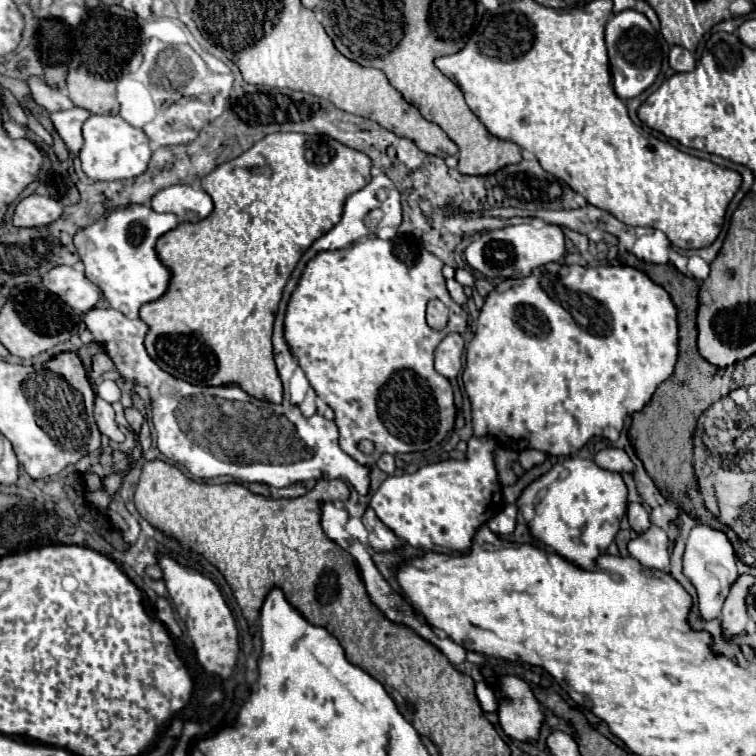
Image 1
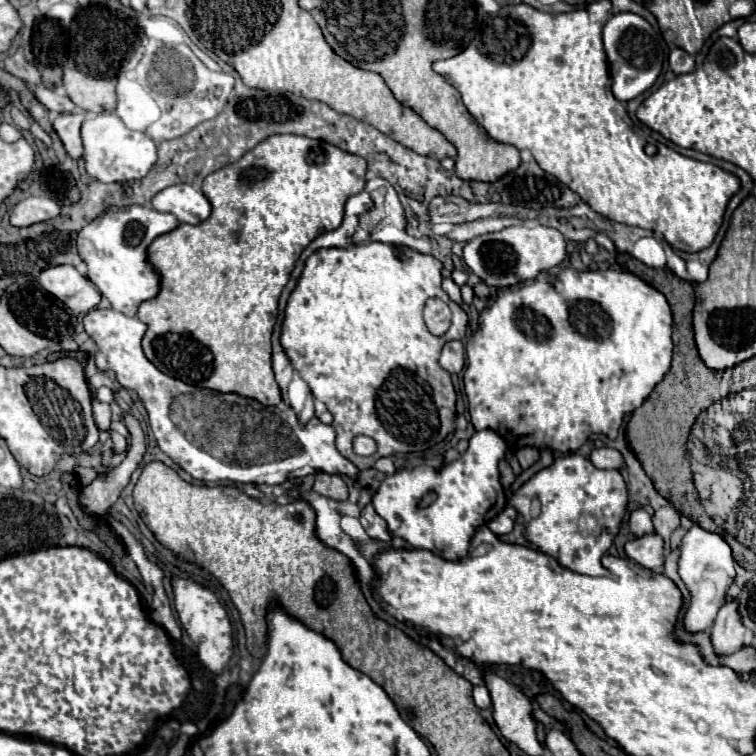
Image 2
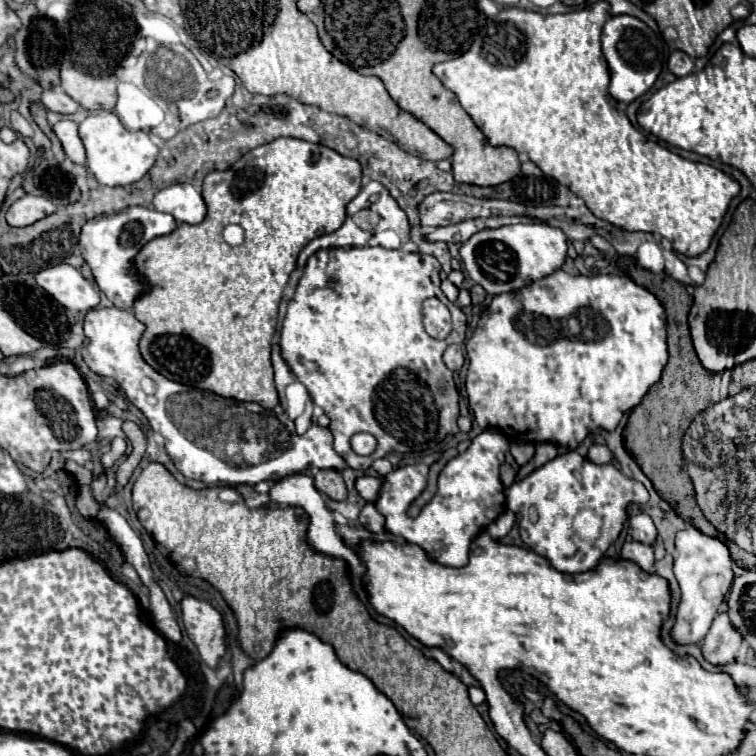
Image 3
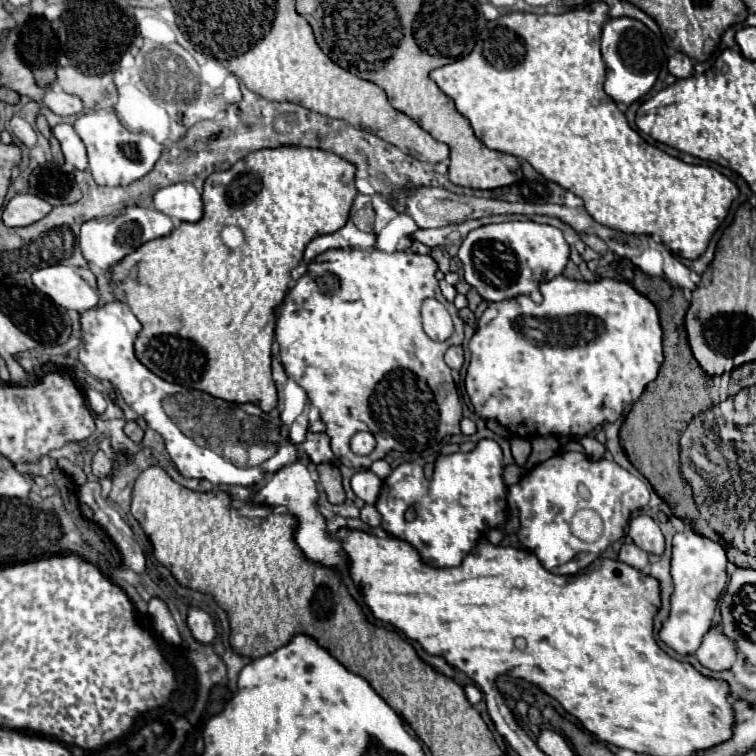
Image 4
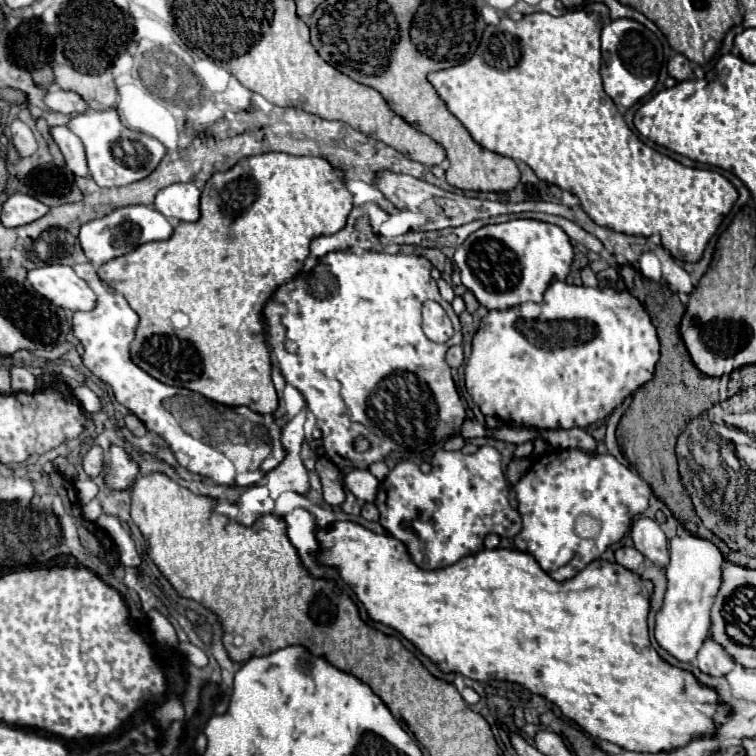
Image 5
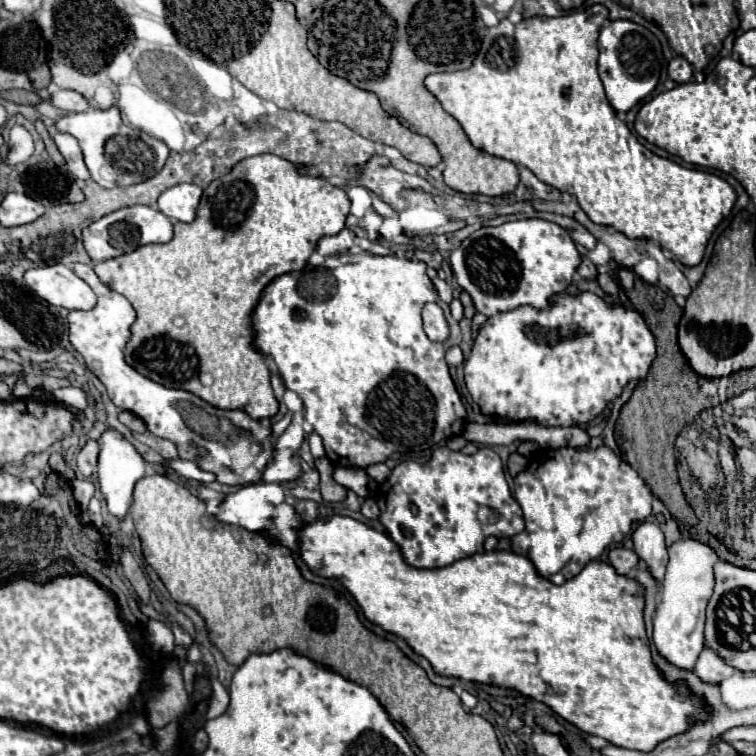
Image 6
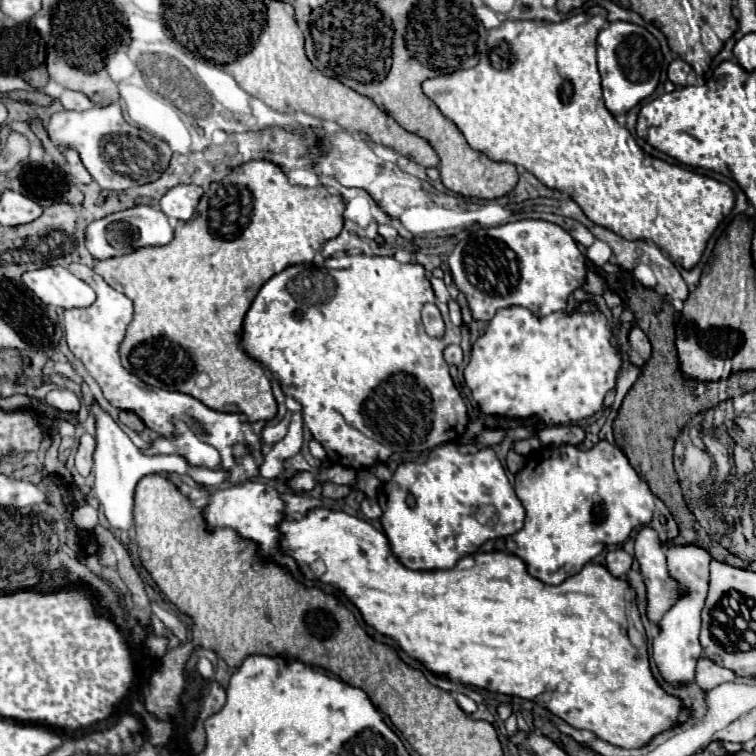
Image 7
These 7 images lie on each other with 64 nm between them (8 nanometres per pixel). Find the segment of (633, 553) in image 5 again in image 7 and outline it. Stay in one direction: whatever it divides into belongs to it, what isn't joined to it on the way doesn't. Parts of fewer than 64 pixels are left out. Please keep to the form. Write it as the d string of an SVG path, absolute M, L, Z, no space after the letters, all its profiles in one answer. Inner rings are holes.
M614 548L606 554L606 568L616 578L622 578L630 570L630 566L632 566L632 556L622 548Z

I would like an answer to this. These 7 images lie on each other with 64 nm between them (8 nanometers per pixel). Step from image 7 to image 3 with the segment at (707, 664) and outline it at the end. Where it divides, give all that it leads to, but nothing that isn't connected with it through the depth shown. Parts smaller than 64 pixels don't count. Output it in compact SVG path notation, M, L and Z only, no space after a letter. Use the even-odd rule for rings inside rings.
M726 612L716 616L708 634L702 640L702 656L706 662L714 666L724 666L728 662L738 661L739 654L754 654L734 628L730 628L730 620L726 620Z

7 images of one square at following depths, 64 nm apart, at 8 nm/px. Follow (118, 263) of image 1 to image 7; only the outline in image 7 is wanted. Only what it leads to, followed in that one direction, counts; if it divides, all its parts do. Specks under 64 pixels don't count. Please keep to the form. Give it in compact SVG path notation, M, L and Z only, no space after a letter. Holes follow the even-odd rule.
M134 206L122 212L114 212L106 218L100 218L86 228L86 248L88 252L102 260L112 258L118 254L130 254L144 246L164 246L172 240L174 232L168 222L168 216L162 210L156 210L152 206Z

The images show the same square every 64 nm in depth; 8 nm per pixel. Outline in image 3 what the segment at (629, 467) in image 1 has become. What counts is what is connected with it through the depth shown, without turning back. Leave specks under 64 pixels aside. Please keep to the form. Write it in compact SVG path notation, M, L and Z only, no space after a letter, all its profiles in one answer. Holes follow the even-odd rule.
M592 444L588 448L588 458L594 462L594 464L606 464L612 460L612 452L608 450L608 446L602 446L602 444Z

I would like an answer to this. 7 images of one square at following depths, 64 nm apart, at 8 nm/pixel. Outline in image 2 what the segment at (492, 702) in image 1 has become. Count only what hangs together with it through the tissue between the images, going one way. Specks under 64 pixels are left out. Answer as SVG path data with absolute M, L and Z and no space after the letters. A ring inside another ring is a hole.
M476 686L472 690L472 698L474 698L474 704L478 708L488 708L490 706L490 694L488 694L486 686Z

